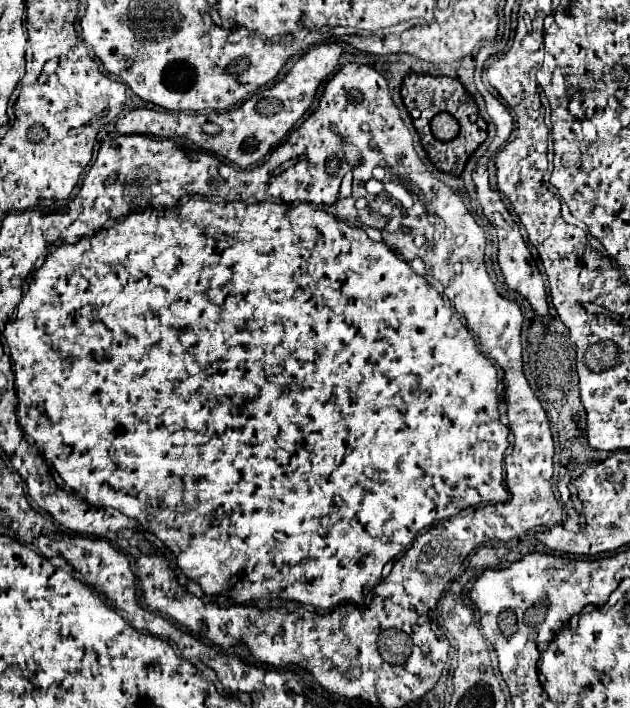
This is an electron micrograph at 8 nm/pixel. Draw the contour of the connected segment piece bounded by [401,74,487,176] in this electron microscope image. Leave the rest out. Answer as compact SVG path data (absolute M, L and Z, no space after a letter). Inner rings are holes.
M427 74L405 76L403 86L401 86L401 96L403 96L403 104L407 108L417 108L421 112L421 118L415 120L415 128L421 136L421 144L423 144L429 160L435 164L437 170L459 176L463 172L467 158L475 152L475 148L487 136L487 124L485 124L483 116L479 114L475 100L469 96L469 92L463 88L463 84L459 80L447 78L447 76L427 76ZM439 112L449 112L459 122L459 136L453 142L439 142L433 138L433 134L427 132L431 118Z

